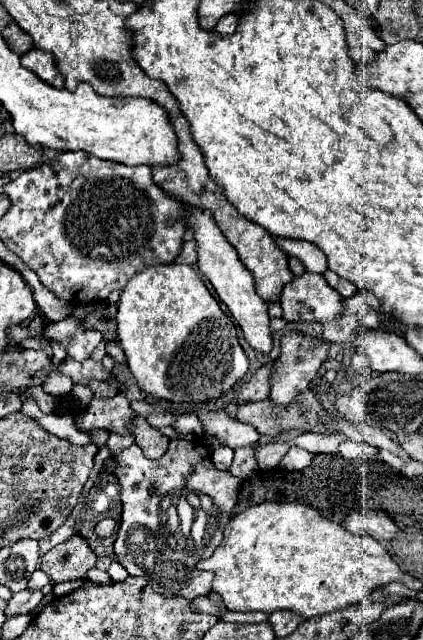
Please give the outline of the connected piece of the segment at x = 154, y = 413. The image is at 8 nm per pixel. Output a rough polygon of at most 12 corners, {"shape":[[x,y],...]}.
{"shape":[[130,402],[136,414],[154,428],[174,426],[176,416],[164,414],[156,404]]}

